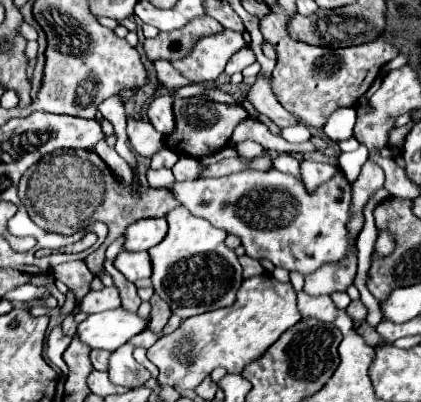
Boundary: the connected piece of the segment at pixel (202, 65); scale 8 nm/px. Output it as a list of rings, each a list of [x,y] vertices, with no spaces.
[[[224,29],[218,35],[202,37],[188,57],[172,61],[172,65],[192,83],[214,83],[228,59],[242,47],[246,47],[242,33]]]

